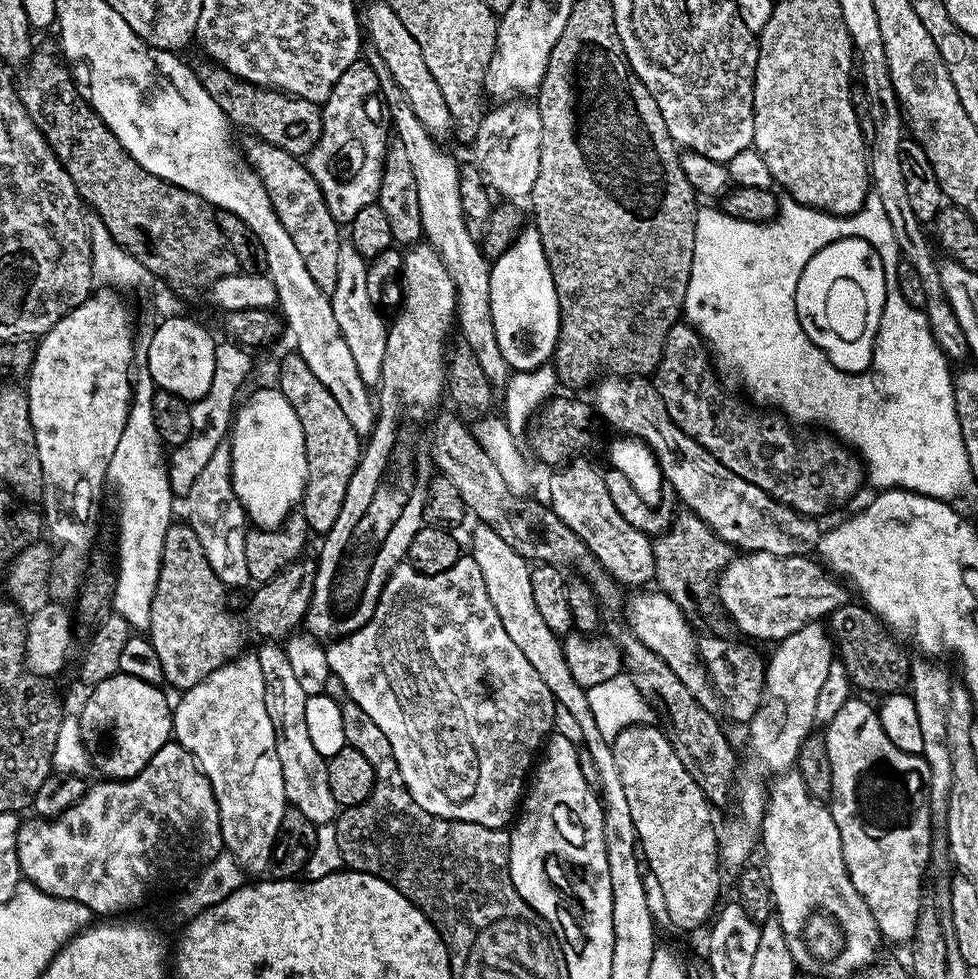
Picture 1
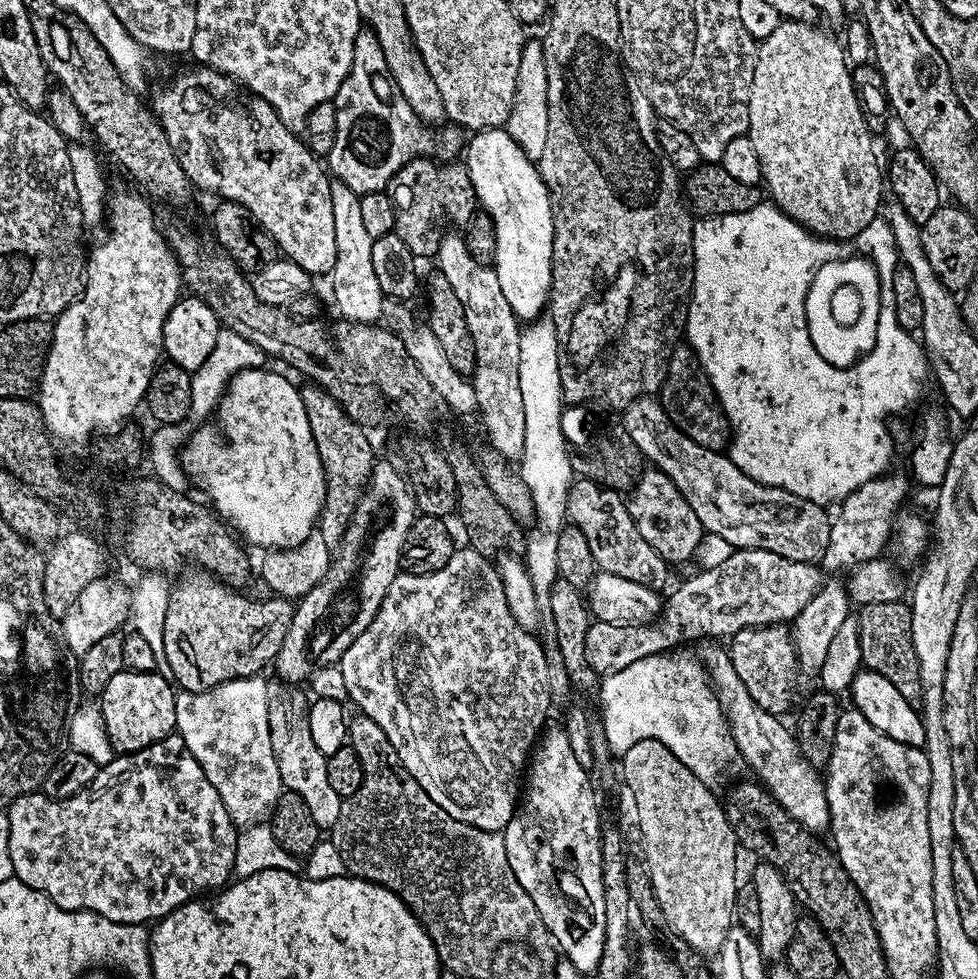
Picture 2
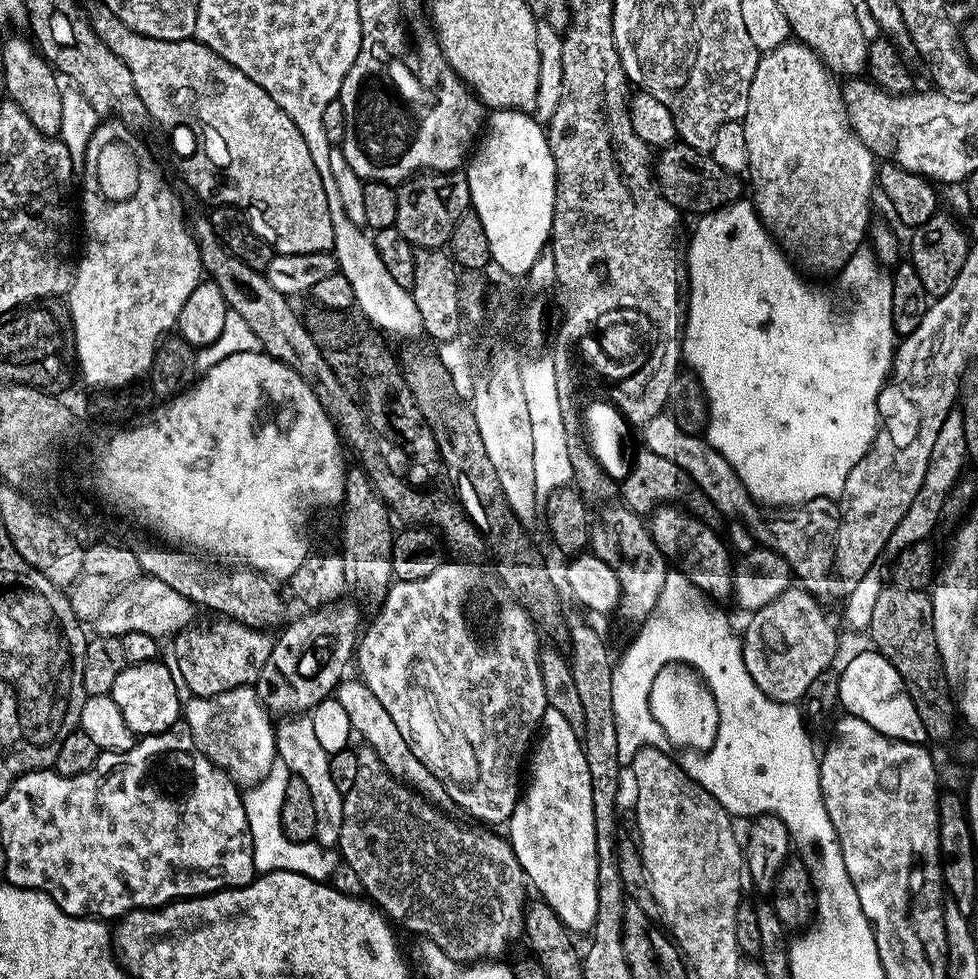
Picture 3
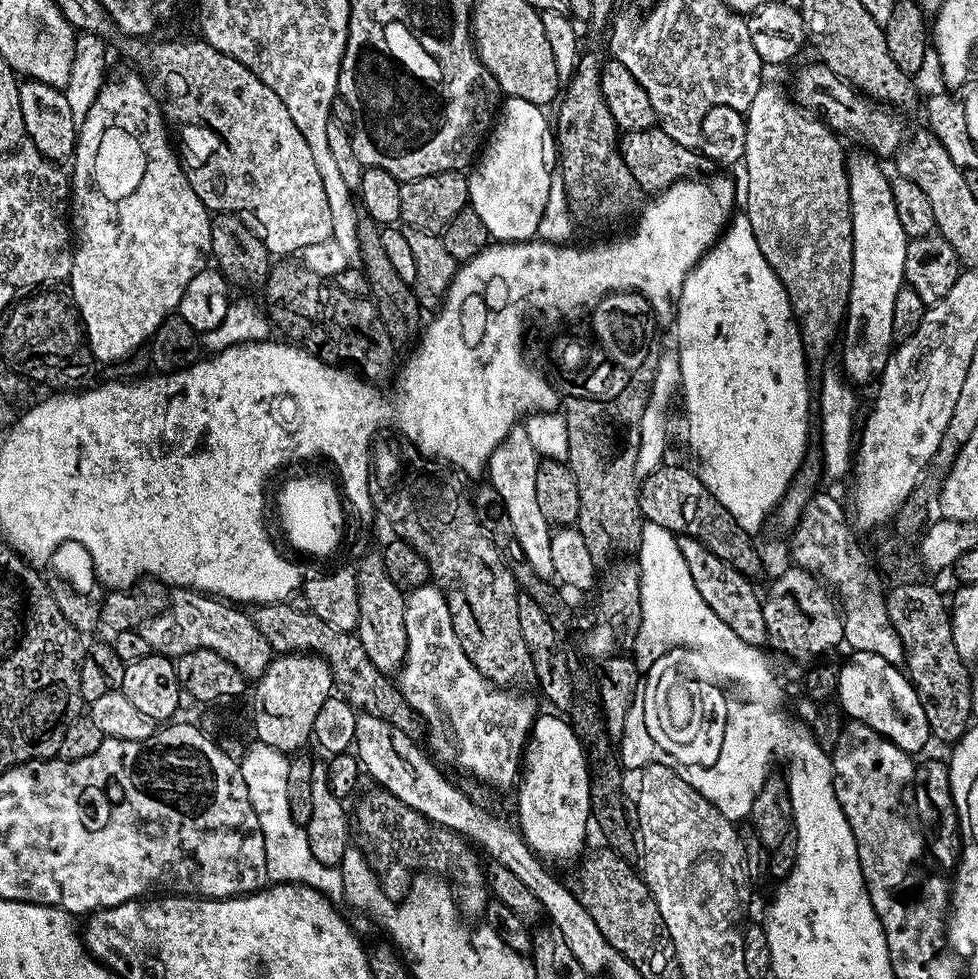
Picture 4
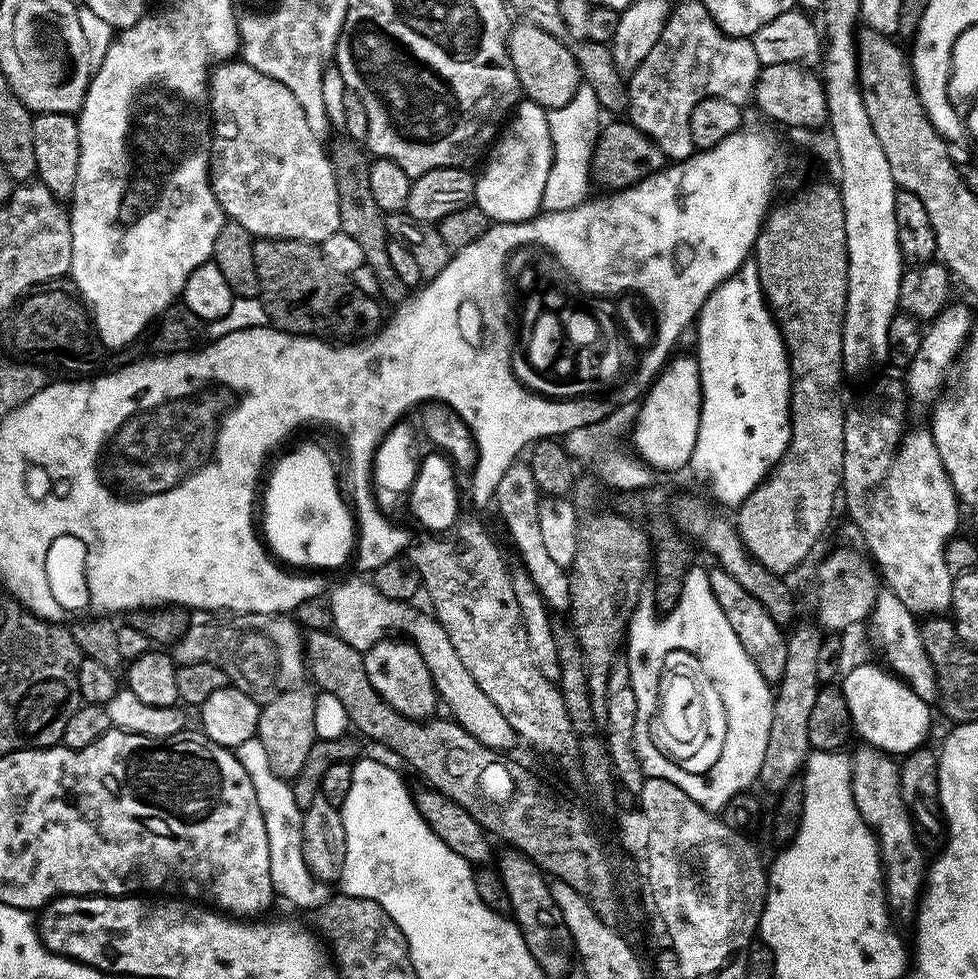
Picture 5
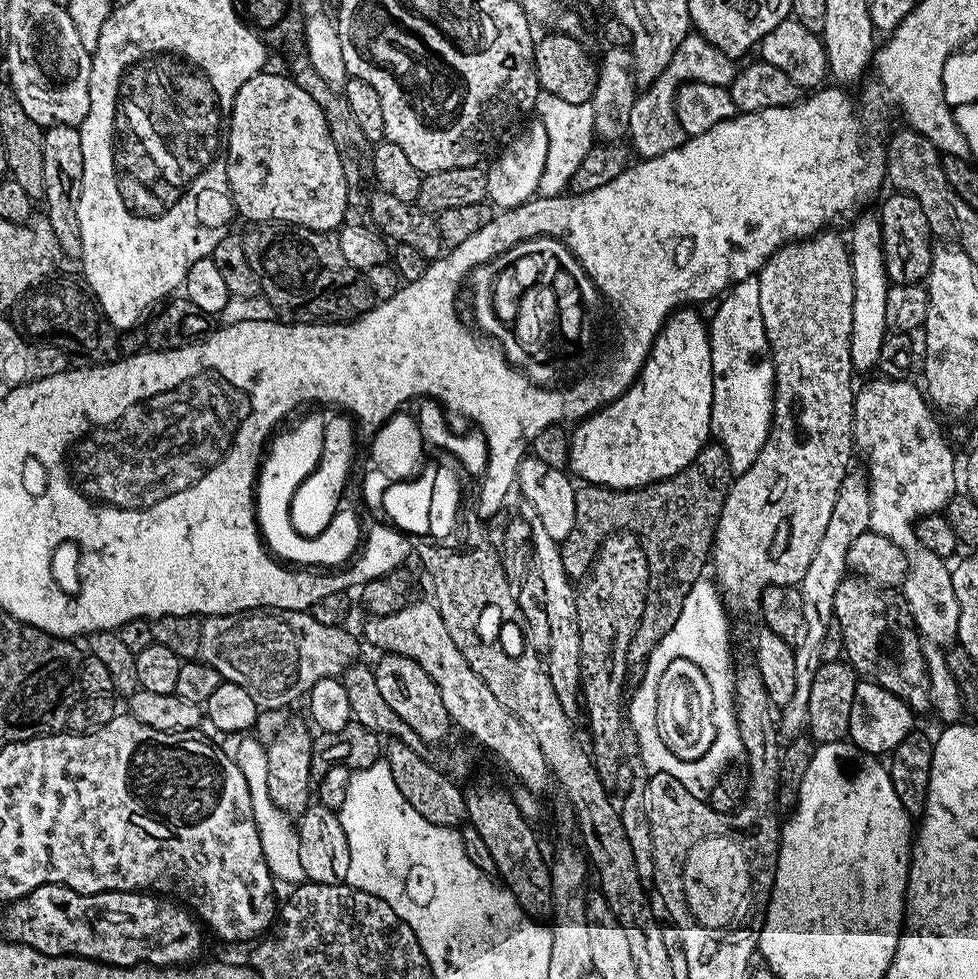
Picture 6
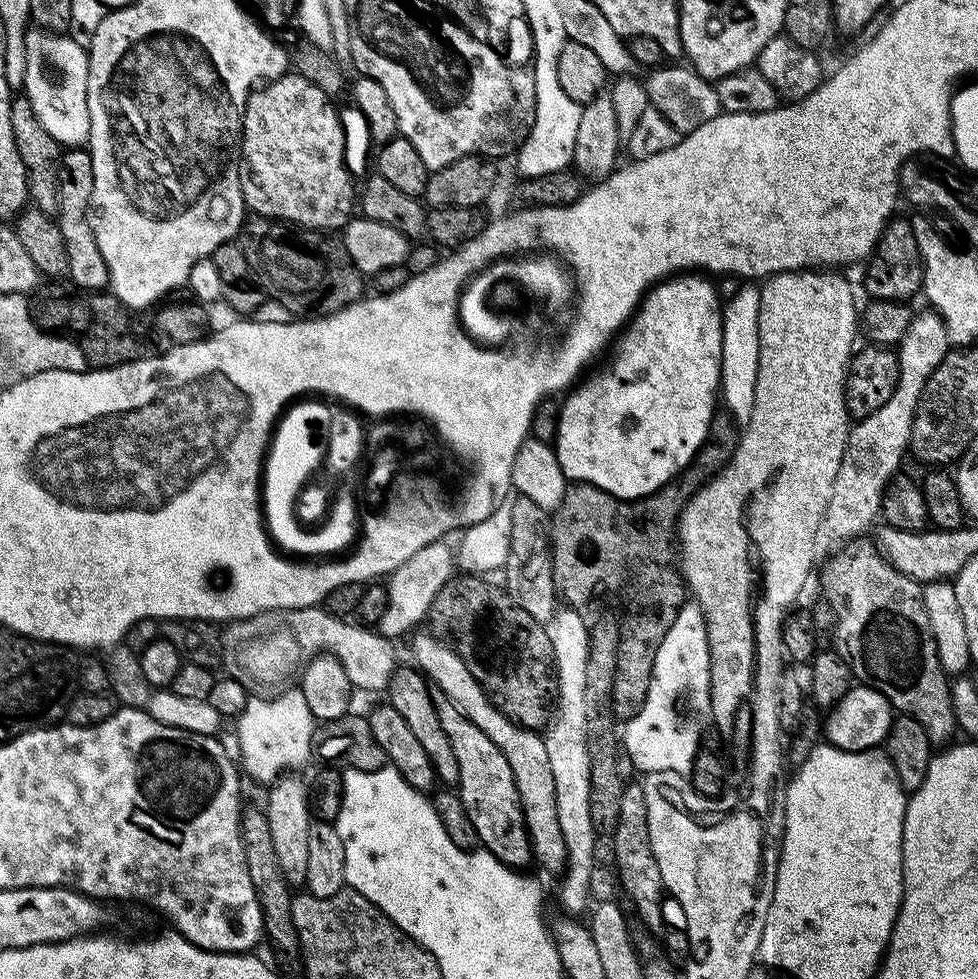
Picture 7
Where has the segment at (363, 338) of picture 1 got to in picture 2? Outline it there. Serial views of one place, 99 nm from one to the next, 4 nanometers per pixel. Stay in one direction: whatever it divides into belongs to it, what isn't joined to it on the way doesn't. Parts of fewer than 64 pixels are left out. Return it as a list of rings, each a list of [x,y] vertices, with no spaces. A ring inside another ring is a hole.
[[[333,179],[330,198],[334,206],[334,242],[338,242],[338,258],[330,273],[336,308],[345,320],[375,325],[380,320],[379,316],[382,316],[382,304],[386,302],[386,297],[378,286],[378,278],[374,278],[374,262],[370,258],[373,240],[370,234],[366,234],[362,223],[360,196],[347,188],[341,180]]]

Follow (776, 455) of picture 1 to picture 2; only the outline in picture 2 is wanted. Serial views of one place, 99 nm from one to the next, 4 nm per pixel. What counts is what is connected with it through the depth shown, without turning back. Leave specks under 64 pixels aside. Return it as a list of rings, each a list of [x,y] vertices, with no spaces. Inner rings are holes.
[[[687,343],[677,344],[670,354],[666,378],[660,387],[658,399],[673,426],[682,434],[688,435],[694,443],[717,450],[723,449],[729,443],[728,419],[720,409],[716,392],[712,388],[712,383],[708,381],[698,354]]]

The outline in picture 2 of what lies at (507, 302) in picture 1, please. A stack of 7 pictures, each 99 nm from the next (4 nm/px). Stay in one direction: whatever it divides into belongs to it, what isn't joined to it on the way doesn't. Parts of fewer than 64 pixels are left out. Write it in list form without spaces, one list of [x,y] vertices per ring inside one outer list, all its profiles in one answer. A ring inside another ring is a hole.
[[[507,127],[485,128],[475,133],[473,140],[466,144],[468,164],[466,179],[474,182],[474,190],[479,207],[487,212],[494,222],[496,231],[496,263],[498,282],[510,310],[521,321],[532,322],[545,311],[552,291],[552,247],[554,246],[554,218],[552,217],[552,198],[548,187],[540,176],[540,169],[520,148],[518,142],[508,133]]]

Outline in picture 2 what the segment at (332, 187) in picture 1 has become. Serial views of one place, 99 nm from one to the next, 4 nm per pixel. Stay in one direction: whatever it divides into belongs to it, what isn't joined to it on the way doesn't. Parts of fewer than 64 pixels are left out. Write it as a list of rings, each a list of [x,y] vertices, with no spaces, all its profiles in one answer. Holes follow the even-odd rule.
[[[362,30],[354,42],[354,58],[348,71],[348,77],[336,92],[334,101],[337,112],[337,134],[333,149],[326,157],[326,168],[335,179],[354,190],[357,194],[383,192],[392,183],[394,174],[406,166],[406,162],[423,157],[432,144],[432,136],[427,132],[425,121],[417,116],[398,90],[398,86],[388,74],[386,58],[382,46],[376,41],[376,35],[370,30]]]

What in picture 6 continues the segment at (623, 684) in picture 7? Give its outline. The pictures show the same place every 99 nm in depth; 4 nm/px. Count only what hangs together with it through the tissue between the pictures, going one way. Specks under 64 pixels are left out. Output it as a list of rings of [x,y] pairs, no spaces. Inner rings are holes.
[[[718,442],[705,444],[704,449],[675,475],[672,484],[663,484],[648,490],[645,495],[616,495],[603,492],[596,484],[585,483],[577,487],[574,498],[574,530],[560,544],[562,566],[566,566],[569,578],[583,578],[588,575],[589,567],[596,558],[600,543],[615,532],[631,532],[638,538],[648,563],[648,597],[642,610],[640,624],[632,639],[628,651],[628,670],[633,681],[639,682],[644,677],[644,666],[647,664],[654,646],[670,634],[674,622],[678,622],[678,614],[682,614],[682,602],[686,602],[686,594],[694,586],[694,582],[705,575],[704,567],[709,567],[712,542],[716,538],[716,523],[720,517],[722,506],[726,502],[728,492],[732,488],[734,473],[728,455]]]

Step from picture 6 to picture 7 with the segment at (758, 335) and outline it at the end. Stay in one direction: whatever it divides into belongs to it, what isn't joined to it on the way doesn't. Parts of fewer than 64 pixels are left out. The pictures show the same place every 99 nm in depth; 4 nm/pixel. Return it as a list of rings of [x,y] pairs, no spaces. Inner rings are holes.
[[[748,282],[723,305],[722,311],[722,366],[720,390],[722,404],[733,421],[747,422],[754,410],[754,386],[758,382],[758,314],[760,313],[760,288]]]

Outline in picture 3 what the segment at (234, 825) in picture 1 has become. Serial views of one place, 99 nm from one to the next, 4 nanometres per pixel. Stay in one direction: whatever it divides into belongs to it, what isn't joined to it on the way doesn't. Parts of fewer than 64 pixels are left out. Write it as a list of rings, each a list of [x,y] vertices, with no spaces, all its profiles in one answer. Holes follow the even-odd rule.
[[[255,687],[226,690],[217,696],[192,696],[183,705],[182,720],[194,742],[200,747],[200,753],[211,764],[221,768],[241,789],[247,790],[266,778],[270,768],[278,759],[276,754],[276,729],[273,717],[260,701]]]

